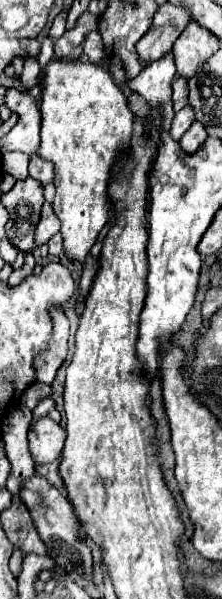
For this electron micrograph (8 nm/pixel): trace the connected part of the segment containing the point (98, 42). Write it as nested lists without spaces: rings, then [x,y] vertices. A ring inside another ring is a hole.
[[[93,31],[93,33],[89,33],[85,37],[85,41],[83,41],[83,53],[93,63],[101,63],[103,61],[105,47],[103,47],[103,39],[101,39],[99,31]]]

